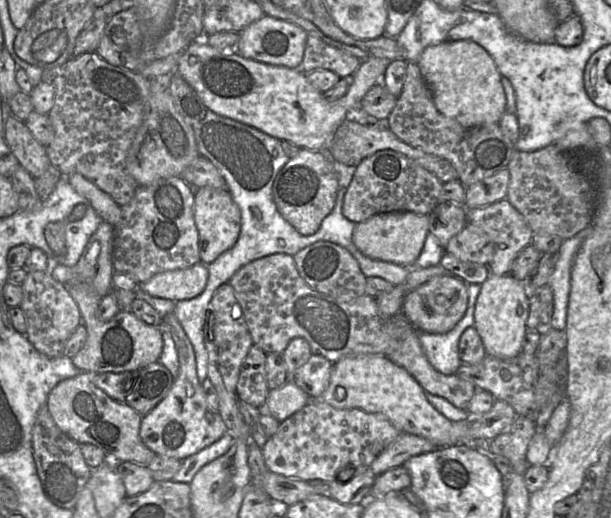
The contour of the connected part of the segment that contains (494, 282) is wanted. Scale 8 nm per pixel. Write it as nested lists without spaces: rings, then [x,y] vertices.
[[[490,275],[481,284],[474,314],[474,327],[480,335],[488,355],[502,359],[516,357],[522,351],[523,339],[527,332],[526,322],[529,316],[529,297],[526,281],[520,281],[512,275]]]

